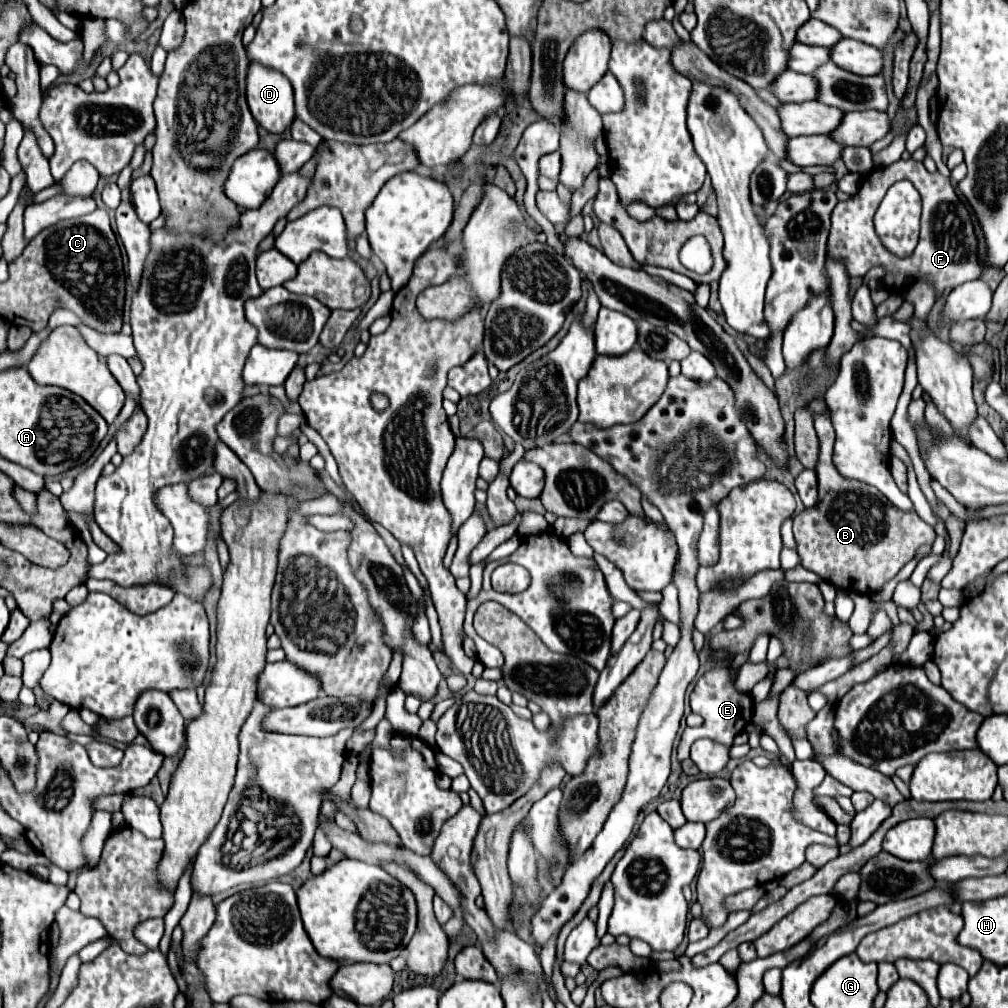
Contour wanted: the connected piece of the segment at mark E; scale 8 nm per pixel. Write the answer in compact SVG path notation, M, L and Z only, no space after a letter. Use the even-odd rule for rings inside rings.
M717 665L713 669L709 669L695 685L693 693L691 693L691 711L699 713L705 723L701 727L687 727L681 735L679 741L679 749L677 749L677 757L679 761L689 757L689 747L693 745L693 741L697 739L713 739L717 743L723 743L725 747L733 745L733 739L737 733L741 733L753 719L753 699L749 693L741 693L735 687L735 675L731 673L729 667L725 665Z

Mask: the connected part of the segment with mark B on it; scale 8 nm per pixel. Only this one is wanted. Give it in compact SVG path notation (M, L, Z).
M817 413L813 417L819 437L819 459L815 465L819 501L811 509L803 509L793 517L793 535L801 565L841 591L873 595L915 557L917 547L935 543L935 529L915 511L893 507L893 503L889 503L889 499L885 499L875 487L839 475L831 459L835 431L829 415Z

